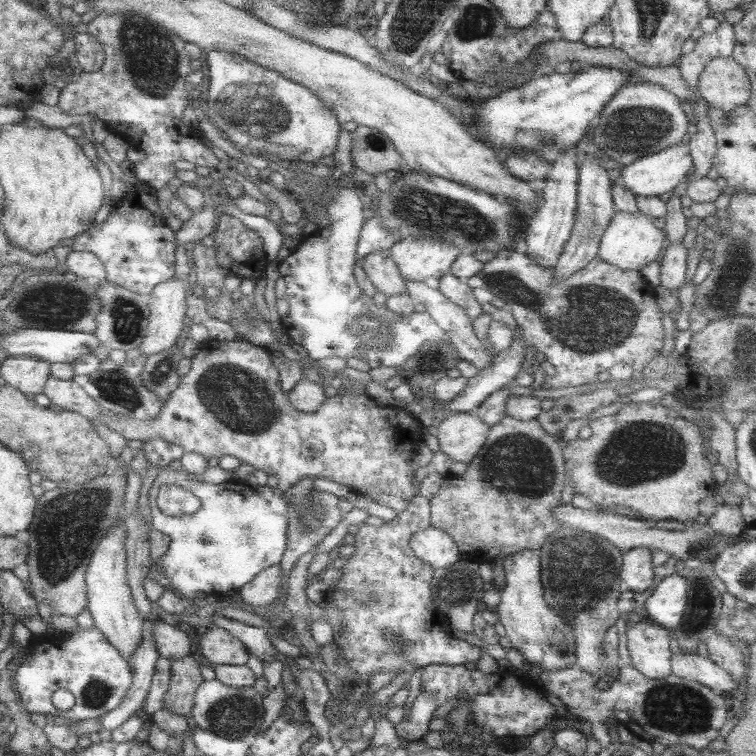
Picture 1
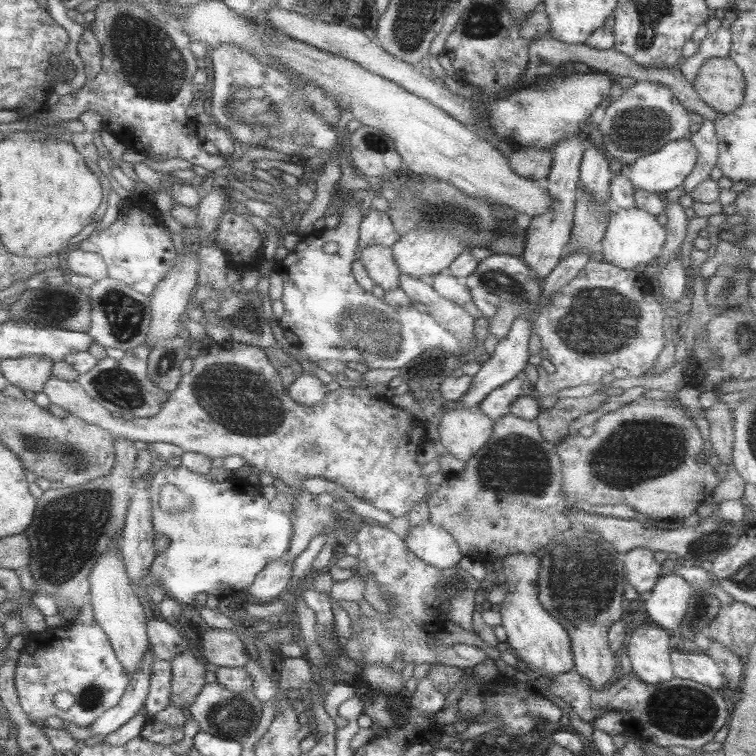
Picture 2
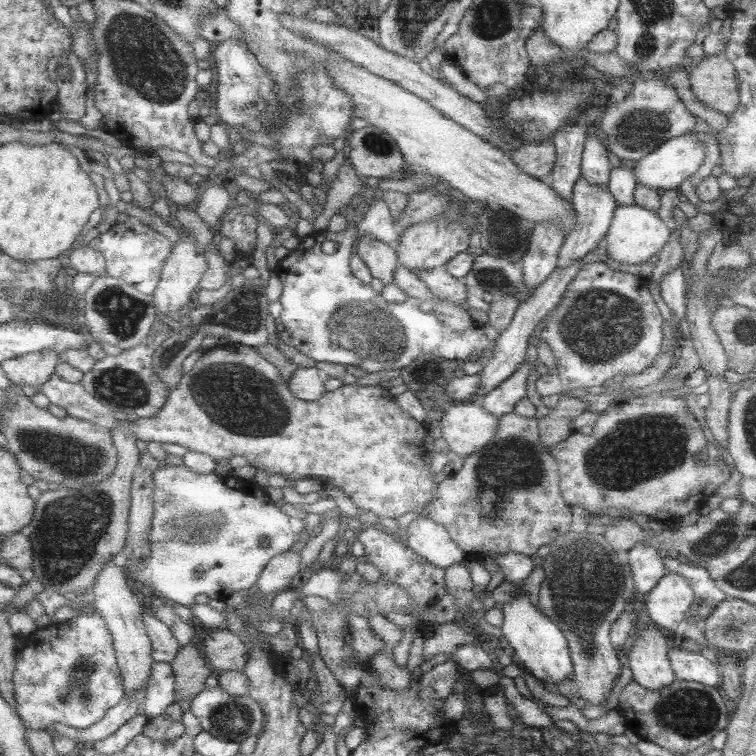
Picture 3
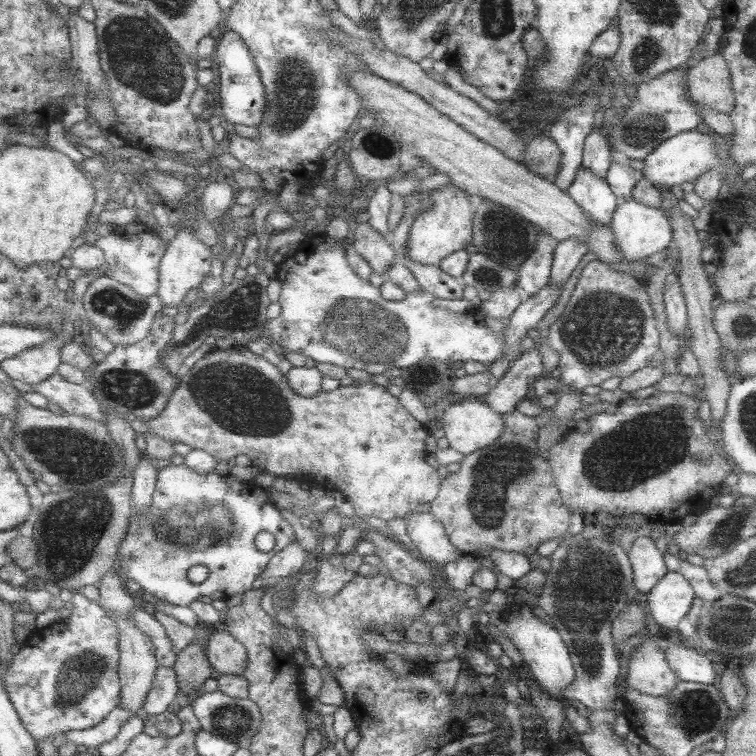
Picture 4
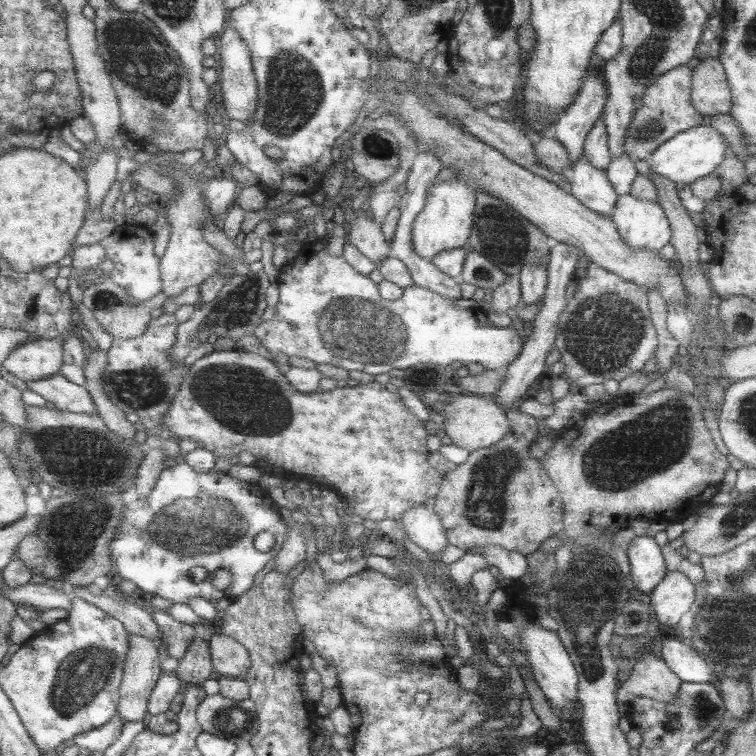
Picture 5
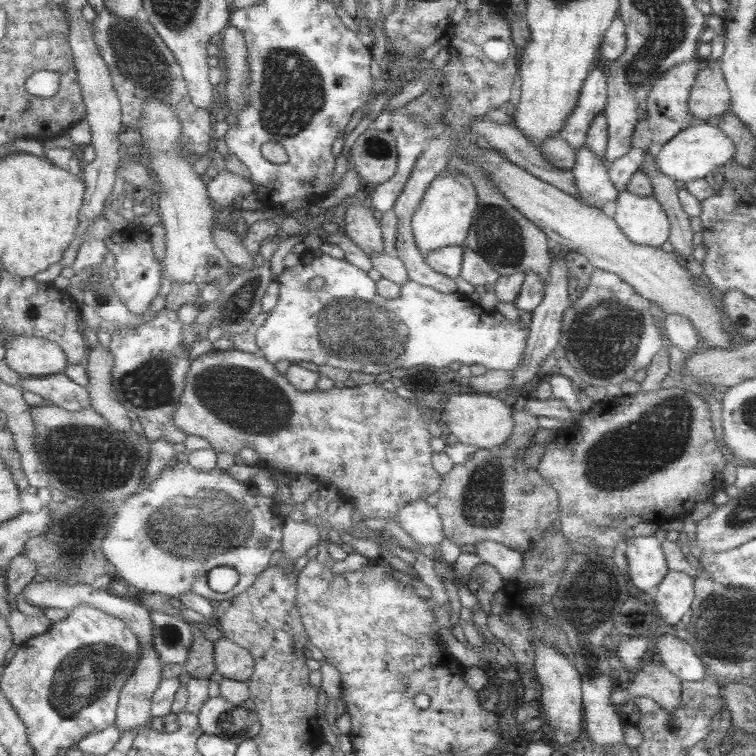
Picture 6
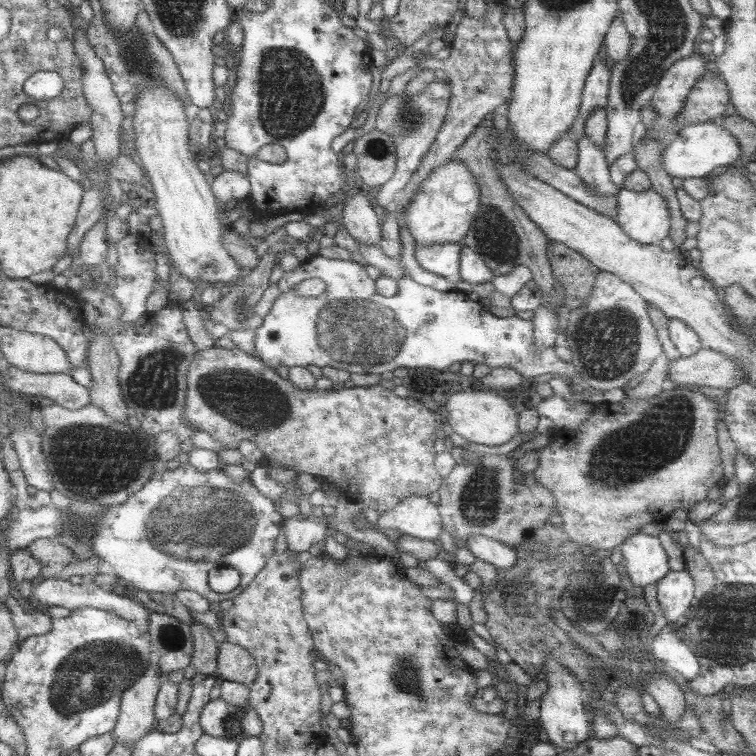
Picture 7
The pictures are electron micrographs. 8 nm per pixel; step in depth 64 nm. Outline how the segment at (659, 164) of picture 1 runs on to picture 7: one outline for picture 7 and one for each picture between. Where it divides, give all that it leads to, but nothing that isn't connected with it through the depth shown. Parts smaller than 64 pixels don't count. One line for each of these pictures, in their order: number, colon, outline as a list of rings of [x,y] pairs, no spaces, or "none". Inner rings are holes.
2: [[[687,138],[671,140],[657,152],[637,158],[631,166],[629,180],[635,190],[645,190],[653,194],[665,194],[667,190],[679,188],[683,180],[695,168],[697,150]]]
3: [[[689,132],[689,134],[665,140],[657,150],[653,150],[647,156],[643,156],[637,162],[637,166],[635,166],[633,172],[635,172],[637,184],[653,188],[653,190],[663,188],[663,192],[665,192],[665,190],[679,188],[681,182],[685,182],[689,176],[693,176],[699,170],[699,166],[703,164],[703,160],[705,160],[703,140],[697,136],[697,132]]]
4: [[[697,128],[695,130],[687,130],[681,134],[675,134],[671,138],[667,138],[663,144],[659,144],[645,160],[643,160],[643,174],[645,180],[649,180],[655,188],[659,186],[675,186],[675,184],[685,184],[685,182],[693,182],[697,180],[697,176],[719,168],[719,158],[717,158],[717,148],[715,148],[715,140],[711,136],[711,132],[701,134]]]
5: [[[707,122],[693,126],[689,130],[683,130],[681,134],[675,134],[673,138],[669,138],[667,142],[663,142],[647,160],[651,172],[655,172],[661,178],[667,178],[671,182],[679,182],[679,184],[691,184],[697,178],[709,176],[711,172],[717,172],[723,158],[725,158],[725,150],[727,150],[727,142],[725,138],[711,128]]]
6: [[[693,122],[685,130],[681,130],[675,138],[671,138],[655,156],[655,166],[665,176],[679,180],[679,182],[691,182],[691,180],[703,180],[707,172],[721,170],[727,160],[733,160],[735,146],[733,140],[729,140],[715,122]]]
7: [[[713,120],[713,122],[699,122],[693,126],[683,126],[681,130],[677,130],[671,142],[663,148],[661,160],[663,160],[663,170],[669,176],[685,180],[685,178],[707,178],[719,168],[727,168],[735,164],[739,156],[741,156],[739,142],[731,136],[729,130],[721,126],[721,122]]]

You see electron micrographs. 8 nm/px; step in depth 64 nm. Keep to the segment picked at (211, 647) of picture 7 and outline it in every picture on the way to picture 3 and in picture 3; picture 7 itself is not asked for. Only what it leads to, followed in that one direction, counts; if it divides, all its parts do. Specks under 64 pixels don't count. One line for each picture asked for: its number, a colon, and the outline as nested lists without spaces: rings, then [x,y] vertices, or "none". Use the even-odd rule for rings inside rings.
3: [[[195,644],[185,646],[173,662],[177,674],[177,696],[183,700],[195,700],[203,690],[205,682],[211,676],[211,666],[207,666],[201,650]]]
4: [[[193,642],[179,654],[175,670],[179,674],[181,692],[187,696],[195,694],[197,690],[203,690],[203,684],[213,676],[215,668],[209,660],[207,648],[199,642]]]
5: [[[195,638],[195,642],[189,646],[189,652],[183,656],[181,664],[179,664],[179,678],[185,684],[203,684],[211,678],[211,674],[215,672],[215,664],[213,664],[213,650],[211,650],[211,642]]]
6: [[[195,626],[195,642],[191,648],[191,656],[185,664],[187,678],[209,678],[215,670],[217,670],[217,658],[215,658],[217,650],[215,650],[215,642],[211,642],[209,638],[205,638],[205,634],[199,630],[199,626]]]

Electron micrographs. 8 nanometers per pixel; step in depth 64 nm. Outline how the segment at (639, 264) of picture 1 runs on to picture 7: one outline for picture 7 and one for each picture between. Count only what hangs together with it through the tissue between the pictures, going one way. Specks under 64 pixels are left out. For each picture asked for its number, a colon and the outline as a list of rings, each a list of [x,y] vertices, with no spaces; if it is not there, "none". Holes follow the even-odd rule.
2: [[[615,208],[607,220],[603,240],[599,242],[599,250],[605,262],[621,270],[633,270],[635,266],[645,266],[653,262],[661,254],[665,236],[667,236],[665,226],[657,224],[657,218],[653,214],[641,208]]]
3: [[[617,204],[613,210],[613,218],[609,224],[609,230],[605,234],[605,248],[607,258],[619,262],[619,264],[643,264],[653,254],[659,254],[659,250],[667,244],[671,238],[671,226],[665,224],[655,210],[647,210],[637,204]]]
4: [[[619,198],[617,208],[611,216],[611,232],[617,248],[623,254],[623,260],[641,260],[655,252],[665,250],[671,244],[671,224],[669,218],[657,206],[645,206],[631,198]]]
5: [[[629,192],[619,194],[615,210],[609,216],[615,222],[619,236],[633,250],[661,250],[669,238],[671,228],[663,208],[653,200],[633,198]]]
6: [[[623,190],[615,204],[613,220],[631,242],[661,248],[669,240],[669,218],[653,194],[637,196]]]
7: [[[653,188],[643,192],[619,190],[617,194],[617,224],[639,244],[659,244],[669,236],[671,212],[665,196]]]

